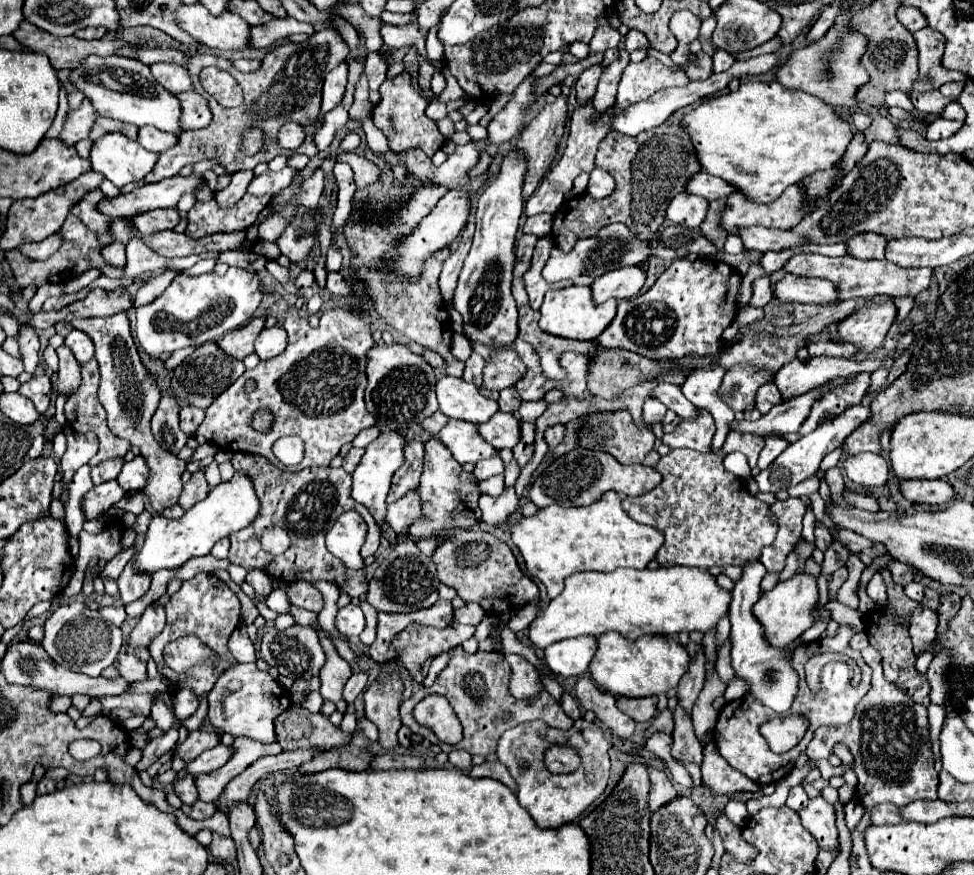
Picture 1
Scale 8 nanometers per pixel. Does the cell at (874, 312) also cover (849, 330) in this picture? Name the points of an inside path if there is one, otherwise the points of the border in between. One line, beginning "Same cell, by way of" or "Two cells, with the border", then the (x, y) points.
Same cell, by way of (870, 324)

